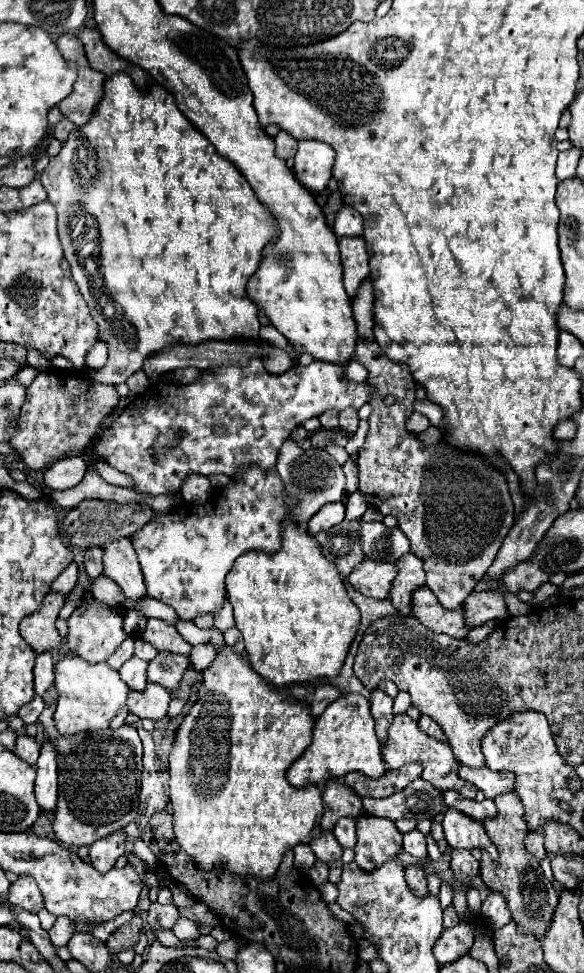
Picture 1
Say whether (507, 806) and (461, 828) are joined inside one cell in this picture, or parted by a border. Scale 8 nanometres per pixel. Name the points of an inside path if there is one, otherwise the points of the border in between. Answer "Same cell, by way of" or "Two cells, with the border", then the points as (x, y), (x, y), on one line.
Two cells, with the border (482, 822), (490, 841), (493, 841), (496, 846), (498, 860), (492, 859), (486, 850), (482, 850)

